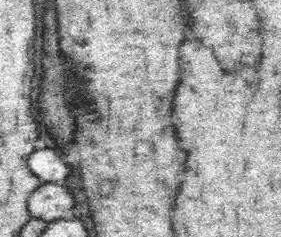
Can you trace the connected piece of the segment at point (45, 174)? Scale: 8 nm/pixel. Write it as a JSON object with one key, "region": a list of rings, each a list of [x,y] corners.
{"region":[[[45,147],[35,150],[28,157],[30,171],[40,179],[41,184],[46,182],[63,183],[72,170],[73,159],[68,159],[59,149]]]}

